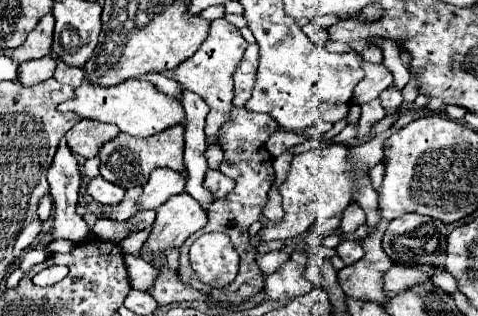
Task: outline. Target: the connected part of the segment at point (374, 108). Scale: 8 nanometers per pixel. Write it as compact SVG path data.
M373 99L371 103L363 103L361 105L361 119L359 119L359 135L357 135L357 139L361 143L367 143L371 139L369 137L371 125L377 123L379 119L383 119L383 117L385 117L385 111L383 111L379 99Z

